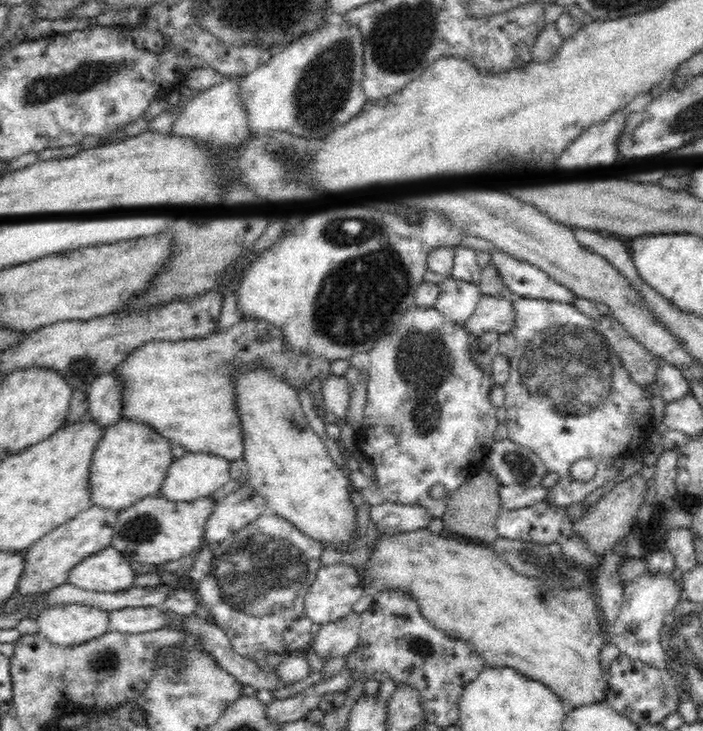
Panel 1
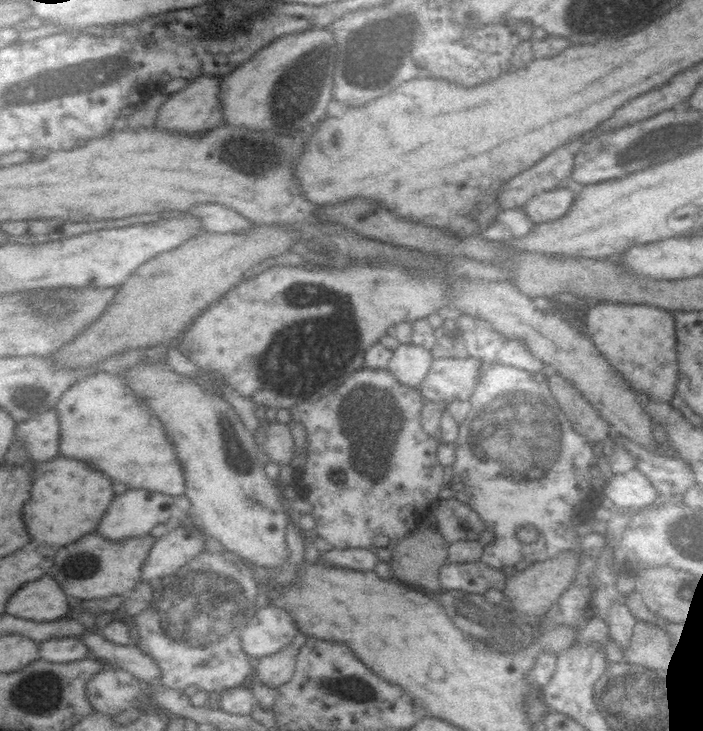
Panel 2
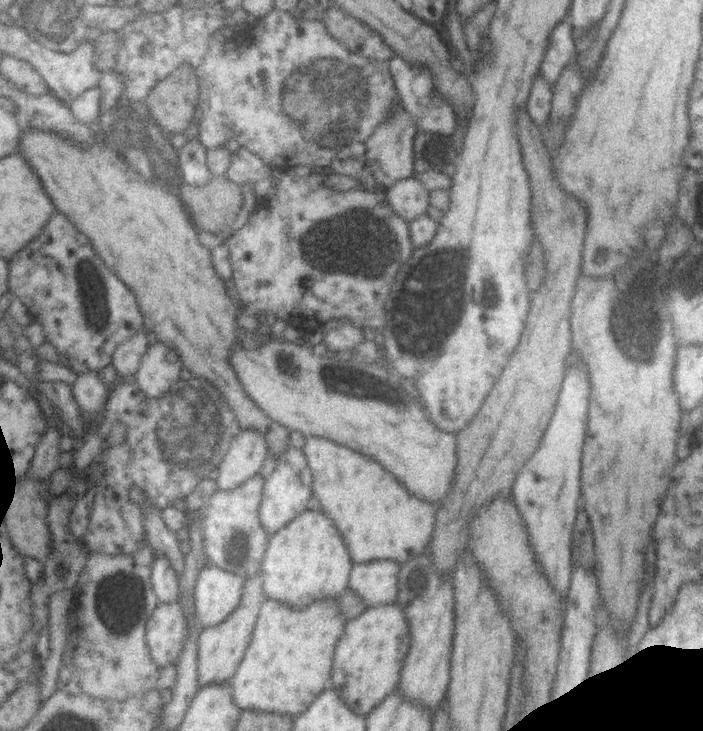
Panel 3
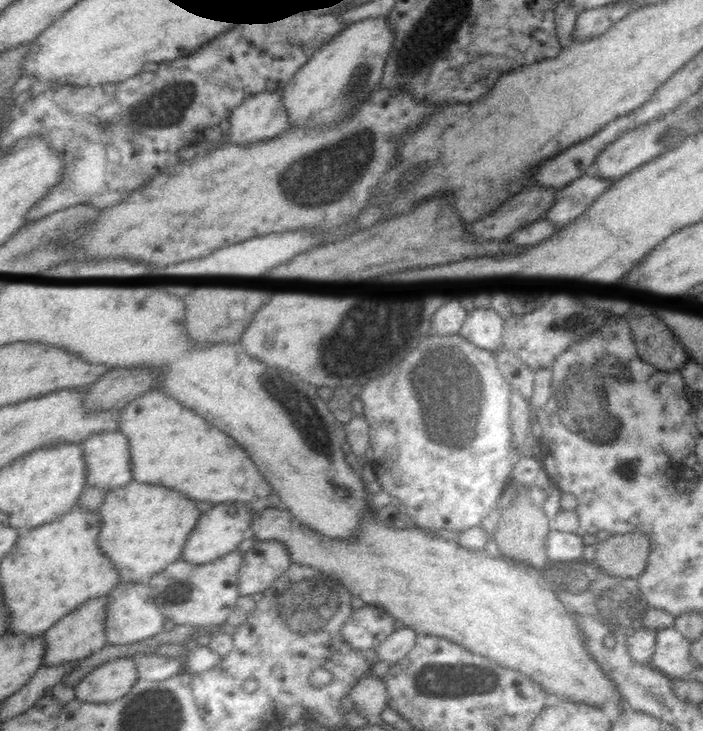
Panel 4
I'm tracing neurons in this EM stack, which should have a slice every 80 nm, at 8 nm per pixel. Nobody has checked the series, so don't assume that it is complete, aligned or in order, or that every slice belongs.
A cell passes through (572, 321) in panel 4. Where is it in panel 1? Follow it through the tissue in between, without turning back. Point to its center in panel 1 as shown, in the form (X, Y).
(493, 314)

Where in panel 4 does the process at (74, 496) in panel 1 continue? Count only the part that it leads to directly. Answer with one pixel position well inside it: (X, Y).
(52, 569)

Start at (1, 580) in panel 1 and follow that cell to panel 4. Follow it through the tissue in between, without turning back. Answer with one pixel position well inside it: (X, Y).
(1, 671)

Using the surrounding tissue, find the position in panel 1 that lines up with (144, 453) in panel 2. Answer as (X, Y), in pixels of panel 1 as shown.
(195, 417)

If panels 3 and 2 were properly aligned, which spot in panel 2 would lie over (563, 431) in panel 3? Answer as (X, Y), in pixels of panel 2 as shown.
(160, 235)

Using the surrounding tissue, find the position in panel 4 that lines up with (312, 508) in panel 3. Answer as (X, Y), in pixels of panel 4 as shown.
(203, 506)

